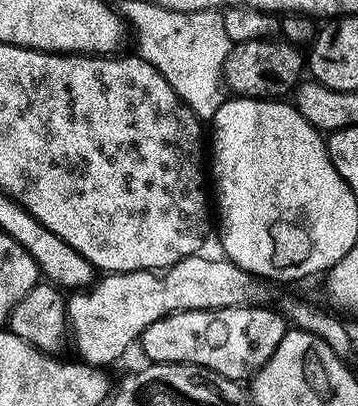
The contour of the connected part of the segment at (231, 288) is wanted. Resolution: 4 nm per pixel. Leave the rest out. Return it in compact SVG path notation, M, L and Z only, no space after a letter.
M206 254L190 255L162 271L116 271L107 273L91 286L80 290L72 299L66 300L67 326L70 342L75 342L75 351L82 362L92 367L110 368L114 359L119 359L131 346L136 346L143 331L153 321L178 311L210 311L220 307L257 307L268 302L266 282L243 271L226 257L206 259Z

